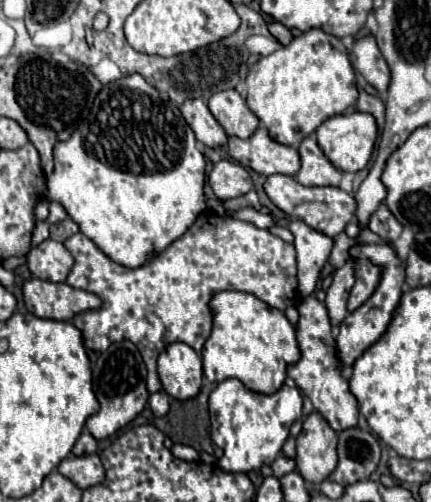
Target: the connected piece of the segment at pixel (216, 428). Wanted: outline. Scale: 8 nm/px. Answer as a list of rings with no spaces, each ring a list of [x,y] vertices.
[[[237,378],[223,380],[209,396],[211,414],[211,438],[223,448],[221,468],[227,472],[253,472],[261,466],[271,464],[279,454],[289,436],[295,420],[303,414],[303,398],[297,388],[283,386],[279,392],[265,396],[251,392]]]

